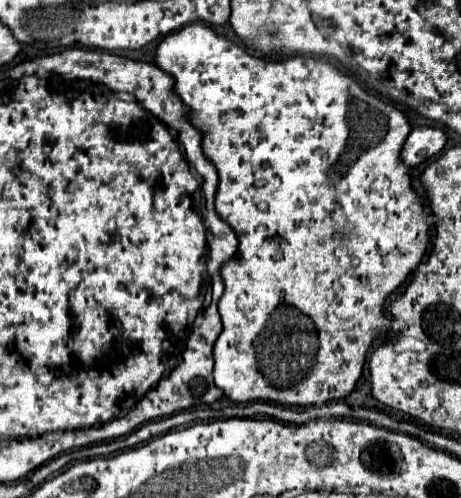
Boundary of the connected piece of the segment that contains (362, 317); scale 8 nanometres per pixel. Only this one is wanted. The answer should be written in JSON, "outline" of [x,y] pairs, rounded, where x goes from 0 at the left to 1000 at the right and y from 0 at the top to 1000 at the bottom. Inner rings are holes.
{"outline":[[[419,44],[401,56],[371,64],[354,84],[345,84],[336,100],[336,129],[375,153],[380,161],[380,189],[393,205],[410,217],[406,237],[410,245],[440,269],[436,293],[440,309],[458,329],[471,337],[475,373],[466,390],[466,422],[484,442],[497,442],[510,474],[518,482],[514,510],[492,522],[479,538],[479,558],[488,570],[488,586],[475,602],[475,631],[484,643],[484,663],[462,695],[466,715],[466,771],[484,783],[484,791],[501,807],[553,807],[579,803],[601,807],[610,815],[696,815],[727,799],[753,799],[766,783],[774,763],[787,751],[792,711],[796,703],[835,675],[852,671],[852,643],[835,631],[839,598],[883,562],[883,554],[909,534],[918,522],[926,494],[931,494],[931,434],[935,422],[909,406],[905,386],[892,373],[887,333],[870,321],[870,297],[892,265],[892,249],[874,225],[857,213],[839,213],[839,201],[796,185],[766,153],[753,153],[731,129],[714,124],[709,116],[683,112],[544,112],[536,96],[514,92],[510,84],[492,80],[488,72],[471,68],[445,44]],[[653,639],[675,639],[688,663],[688,695],[675,699],[670,691],[653,691]]]}

